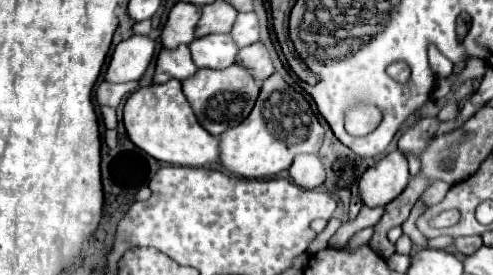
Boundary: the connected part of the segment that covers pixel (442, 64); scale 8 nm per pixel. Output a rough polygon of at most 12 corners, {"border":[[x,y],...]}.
{"border":[[434,45],[428,49],[428,59],[437,79],[451,75],[453,63],[441,55]]}

